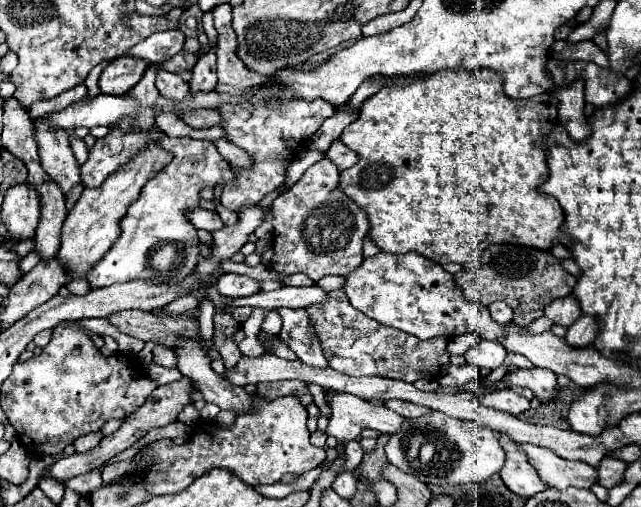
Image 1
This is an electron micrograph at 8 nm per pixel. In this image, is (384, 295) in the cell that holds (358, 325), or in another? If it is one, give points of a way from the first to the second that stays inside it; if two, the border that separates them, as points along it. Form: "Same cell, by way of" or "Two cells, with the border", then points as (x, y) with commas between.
Two cells, with the border (342, 289), (351, 305), (372, 320), (399, 329), (399, 331), (404, 331), (422, 340), (434, 339), (435, 337), (448, 338)

